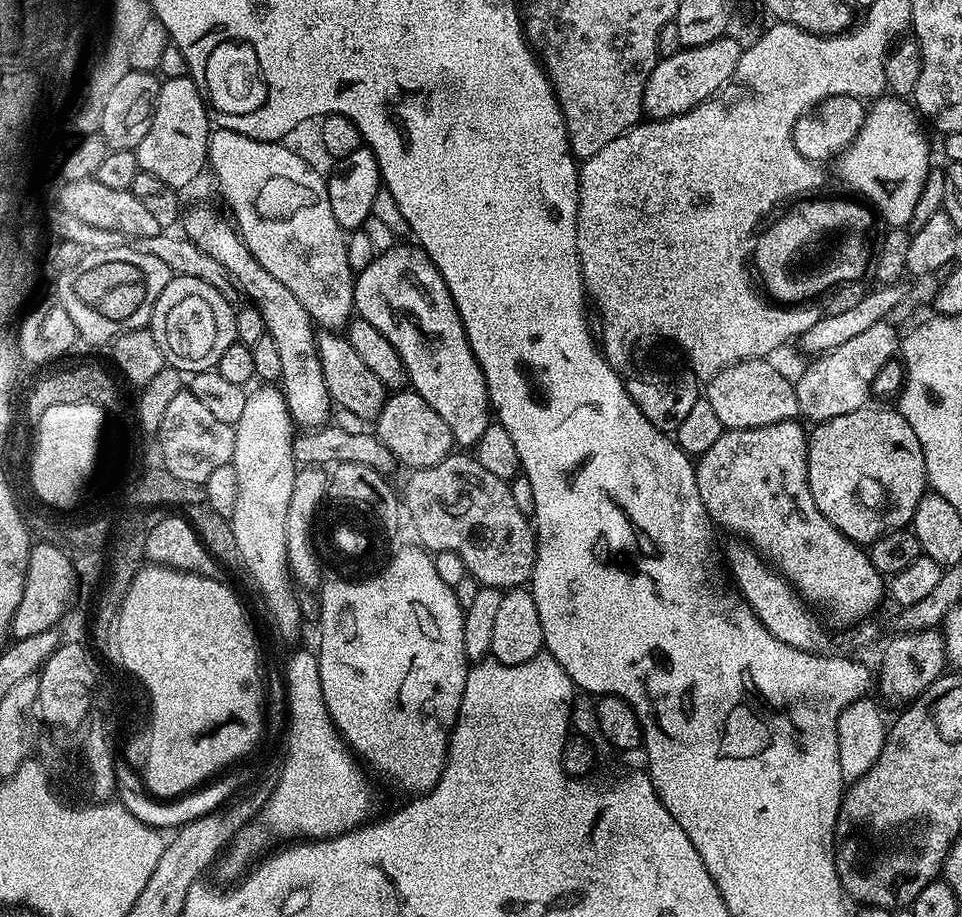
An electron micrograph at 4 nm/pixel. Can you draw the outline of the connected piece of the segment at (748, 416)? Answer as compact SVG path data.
M767 359L740 360L723 368L715 378L707 381L706 399L722 422L725 430L730 428L757 428L774 426L774 422L796 420L800 407L796 397L796 386L787 380Z

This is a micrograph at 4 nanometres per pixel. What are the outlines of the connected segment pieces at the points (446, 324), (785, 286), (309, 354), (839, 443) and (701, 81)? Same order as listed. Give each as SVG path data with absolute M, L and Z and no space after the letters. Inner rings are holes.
M397 243L396 247L379 253L366 270L362 270L356 277L354 290L354 308L359 319L370 322L374 330L378 330L398 350L402 362L408 371L408 381L411 391L416 392L430 407L438 410L442 422L450 426L450 434L461 449L468 450L476 445L478 438L482 438L482 430L490 423L490 401L488 387L480 364L470 350L470 342L466 338L466 330L462 326L462 318L452 301L450 290L432 265L432 260L423 248L415 243Z
M848 200L810 201L795 203L790 213L778 219L765 233L763 231L757 237L753 247L752 262L769 292L767 295L775 303L784 306L796 306L811 301L808 299L818 295L821 297L841 284L861 281L872 258L868 236L872 228L873 213L867 205Z
M200 204L188 212L184 220L183 235L195 246L201 247L206 254L216 258L232 276L237 285L244 287L251 303L259 309L264 318L264 331L278 345L281 355L282 374L279 383L288 409L292 415L292 423L296 426L311 430L323 428L333 419L334 405L330 398L330 390L326 388L326 377L322 374L322 358L318 358L318 328L312 315L290 294L287 286L282 286L262 262L244 244L240 233L231 219L224 220L224 216L216 208L207 208Z
M865 406L858 410L850 410L850 414L838 414L838 418L819 421L813 427L816 429L811 429L808 438L808 481L810 482L810 494L814 494L814 506L818 506L818 510L822 510L824 517L846 538L861 546L870 546L875 540L882 538L888 532L897 532L900 528L908 528L914 518L914 510L928 488L928 475L922 454L922 442L918 442L918 434L914 434L910 422L906 422L906 418L899 410L892 409L891 412L888 408L872 407Z
M726 34L714 42L706 42L706 46L681 48L678 54L657 59L646 82L644 112L654 120L669 120L694 110L732 81L741 51L742 44L732 34Z

